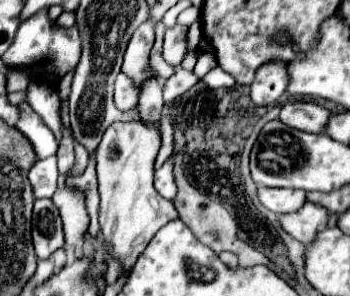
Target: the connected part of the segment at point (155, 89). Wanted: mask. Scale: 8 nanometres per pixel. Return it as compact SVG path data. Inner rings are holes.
M150 76L144 80L140 88L140 104L138 104L138 116L148 122L160 122L162 114L162 90L160 90L160 80Z

